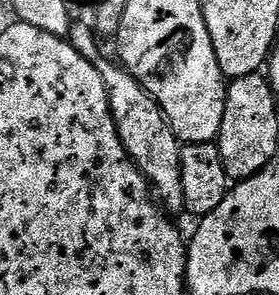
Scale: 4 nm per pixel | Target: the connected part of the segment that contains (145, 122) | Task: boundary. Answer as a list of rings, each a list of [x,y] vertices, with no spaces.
[[[119,63],[99,65],[102,74],[102,82],[108,91],[108,101],[112,117],[116,123],[116,129],[120,135],[120,141],[124,143],[124,148],[128,151],[128,157],[133,160],[141,174],[148,179],[149,185],[157,197],[162,201],[163,207],[168,210],[184,208],[184,186],[182,184],[182,170],[180,169],[180,149],[182,147],[179,140],[176,139],[174,130],[168,124],[164,112],[152,96],[151,92],[144,89],[143,83],[137,80],[127,68]]]

